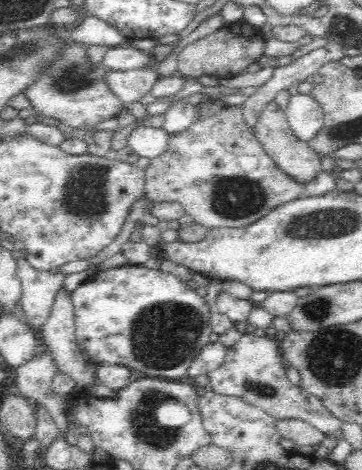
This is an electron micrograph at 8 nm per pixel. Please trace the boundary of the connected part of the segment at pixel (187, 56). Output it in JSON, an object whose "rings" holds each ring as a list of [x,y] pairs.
{"rings":[[[246,21],[224,24],[222,28],[190,43],[177,56],[176,74],[182,78],[198,78],[202,74],[218,78],[232,78],[246,72],[250,64],[254,64],[264,56],[265,35],[260,28]]]}

